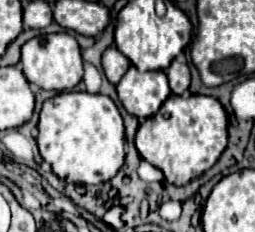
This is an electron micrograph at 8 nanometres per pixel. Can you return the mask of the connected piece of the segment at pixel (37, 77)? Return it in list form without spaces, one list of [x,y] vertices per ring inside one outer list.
[[[48,33],[32,37],[22,47],[20,59],[22,71],[32,85],[38,85],[48,91],[70,91],[82,79],[82,55],[76,39],[68,33]]]

